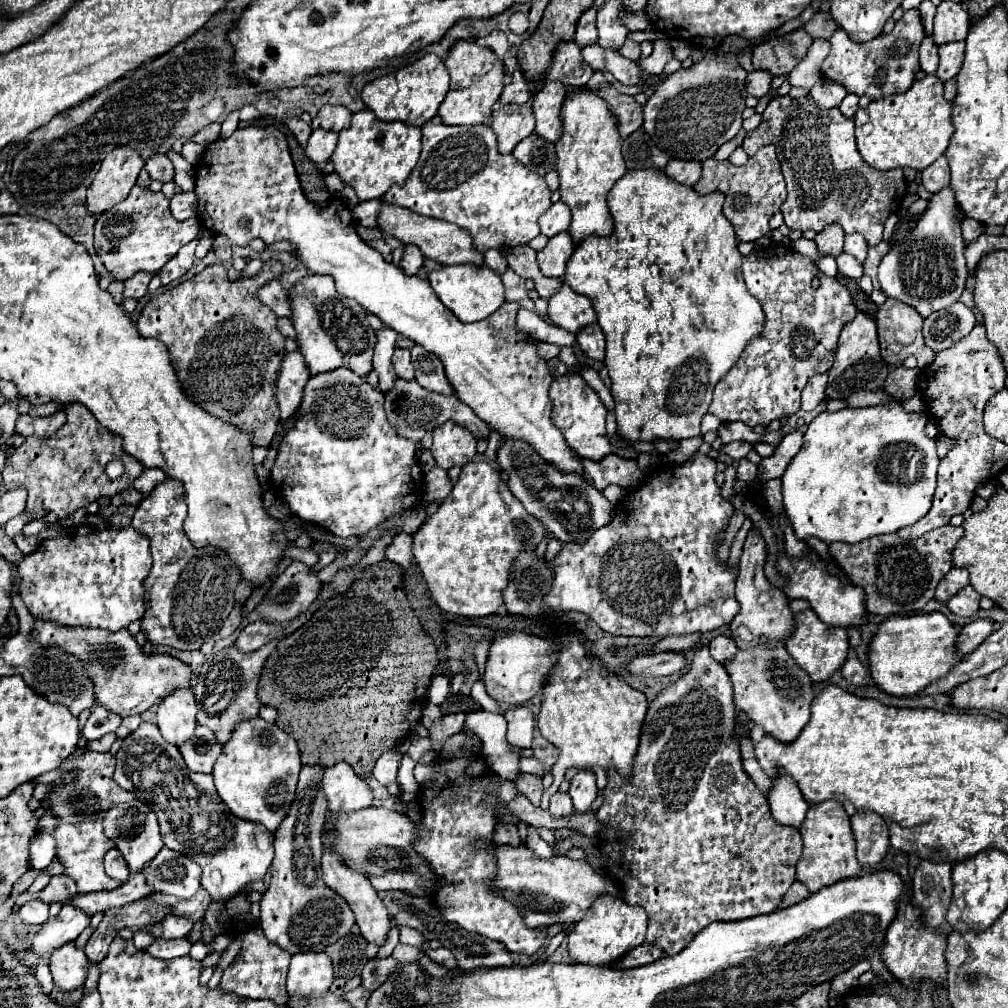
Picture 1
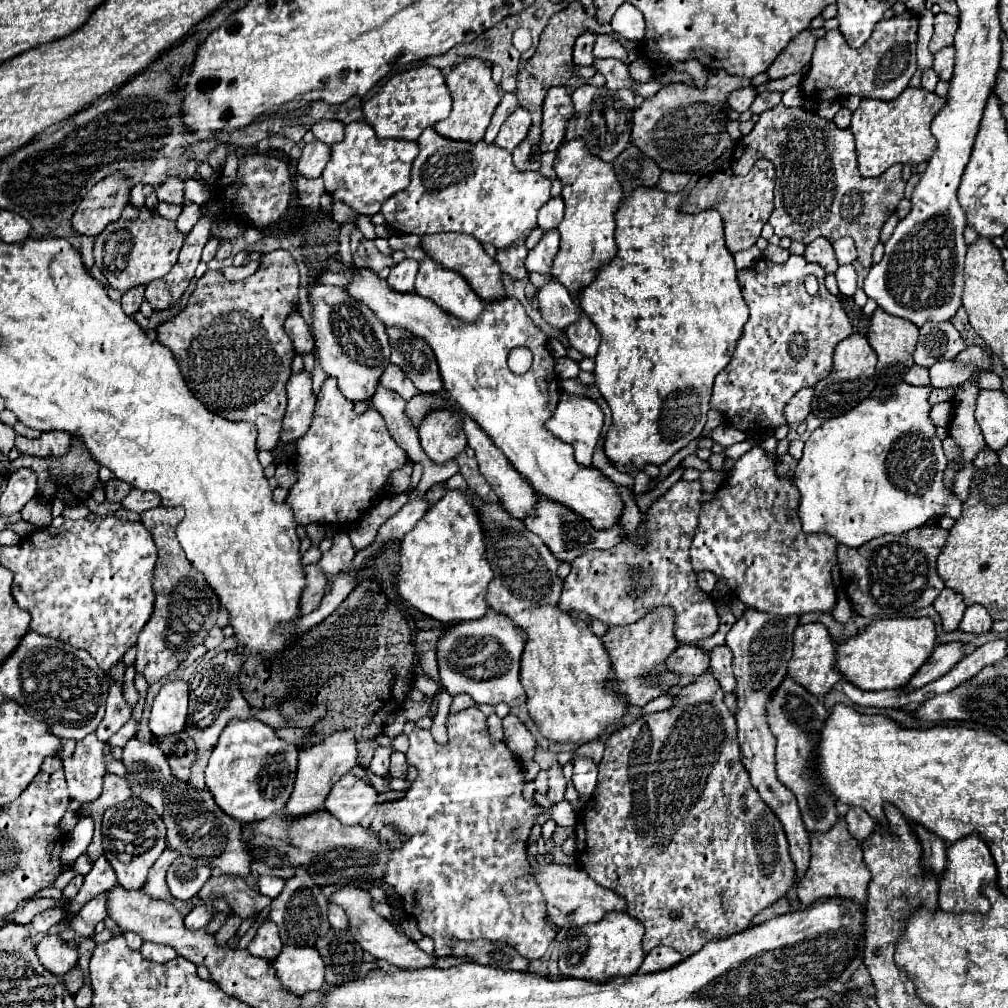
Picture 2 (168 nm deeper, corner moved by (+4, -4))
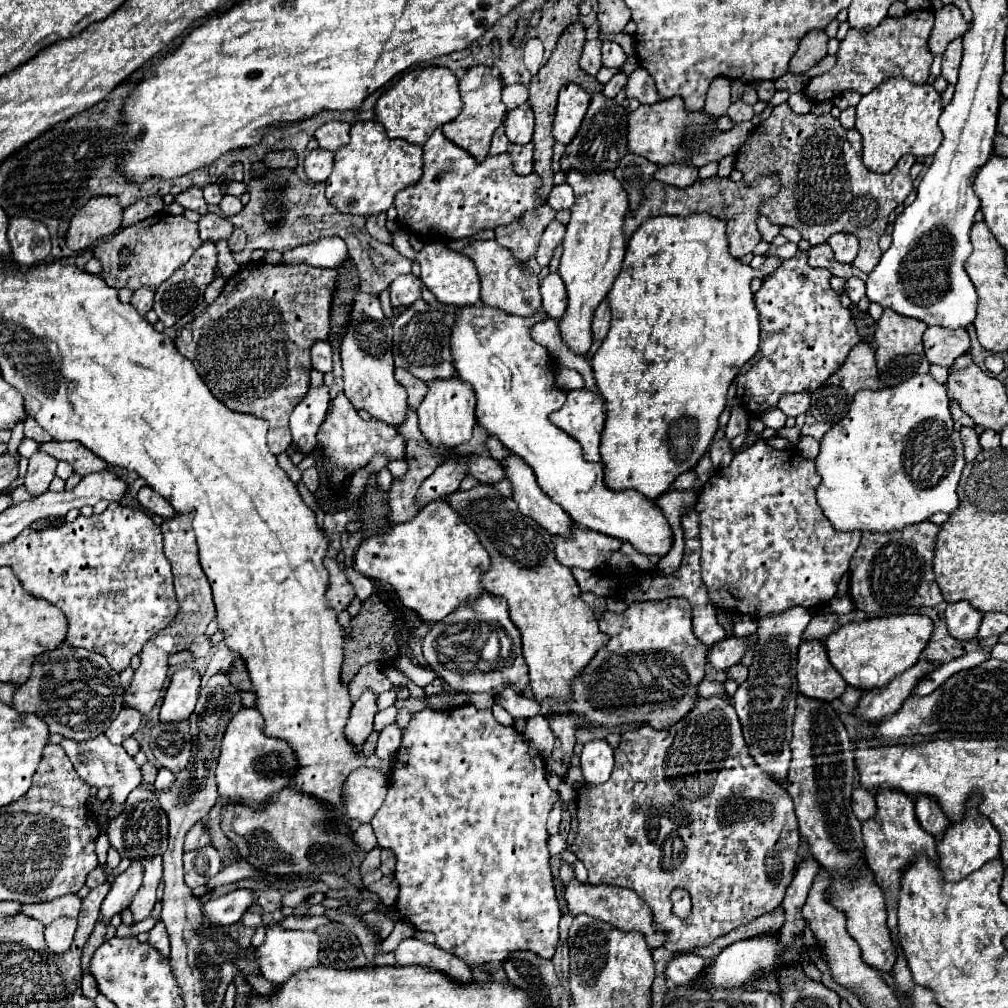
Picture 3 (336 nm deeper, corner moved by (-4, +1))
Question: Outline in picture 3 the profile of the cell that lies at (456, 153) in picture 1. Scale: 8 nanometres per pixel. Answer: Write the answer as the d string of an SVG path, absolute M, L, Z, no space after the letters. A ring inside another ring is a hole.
M436 129L424 143L424 173L420 181L396 193L394 207L400 227L420 239L434 235L464 239L482 229L510 225L526 211L540 209L546 203L540 187L542 177L538 173L518 175L514 171L510 153L488 155L478 163L468 151L448 141L442 129Z

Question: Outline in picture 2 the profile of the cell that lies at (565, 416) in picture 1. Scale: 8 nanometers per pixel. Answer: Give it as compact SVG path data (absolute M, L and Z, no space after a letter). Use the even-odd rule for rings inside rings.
M562 394L546 428L556 438L572 444L578 464L590 466L602 424L604 416L594 400L580 394Z

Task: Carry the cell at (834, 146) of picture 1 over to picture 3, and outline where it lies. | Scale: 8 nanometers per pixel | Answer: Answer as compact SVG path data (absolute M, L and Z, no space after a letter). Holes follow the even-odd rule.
M780 103L772 109L770 117L762 121L748 137L748 141L742 145L742 149L736 155L736 169L744 173L744 181L752 181L756 175L766 175L766 173L778 173L780 175L780 193L772 199L768 199L762 207L760 213L766 215L774 225L790 225L796 227L810 245L826 243L830 235L846 231L854 233L860 239L860 251L858 257L854 259L854 265L864 271L872 273L874 267L878 265L878 259L882 251L878 249L878 239L884 235L884 229L888 225L890 213L904 203L908 193L912 191L912 179L910 179L910 167L914 165L914 157L902 157L898 165L888 173L888 175L878 175L868 171L862 165L862 137L856 129L846 129L842 123L828 115L798 115L794 113L788 103Z

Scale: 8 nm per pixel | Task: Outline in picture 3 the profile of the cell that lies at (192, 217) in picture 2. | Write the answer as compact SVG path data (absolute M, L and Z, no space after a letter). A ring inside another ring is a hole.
M206 213L198 221L198 229L200 229L200 239L202 241L206 241L206 239L218 241L218 239L228 239L234 231L234 225L222 215Z

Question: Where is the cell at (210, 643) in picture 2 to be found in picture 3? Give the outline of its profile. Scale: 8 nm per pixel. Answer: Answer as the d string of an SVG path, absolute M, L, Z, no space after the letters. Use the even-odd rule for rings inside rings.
M198 635L198 637L194 639L194 643L190 645L190 651L196 653L196 657L206 657L208 651L210 651L210 647L212 647L210 637L208 637L208 635Z

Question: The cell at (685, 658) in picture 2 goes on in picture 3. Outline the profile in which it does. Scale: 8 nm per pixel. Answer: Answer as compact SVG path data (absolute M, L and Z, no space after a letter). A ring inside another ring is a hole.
M726 637L724 641L718 641L714 647L708 647L708 663L712 669L728 669L736 665L746 651L746 639L744 637Z

